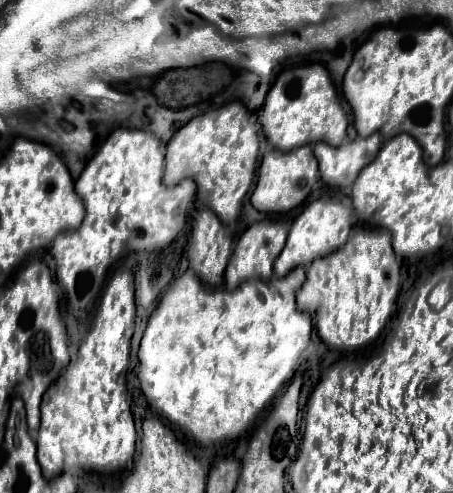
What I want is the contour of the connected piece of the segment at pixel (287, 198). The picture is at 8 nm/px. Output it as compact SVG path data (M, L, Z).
M309 145L291 149L291 151L271 149L261 159L259 173L257 173L257 183L255 183L255 189L251 193L251 203L257 211L263 211L263 213L291 211L293 207L301 205L307 199L313 185L317 183L317 173L319 173L317 159L315 159Z

